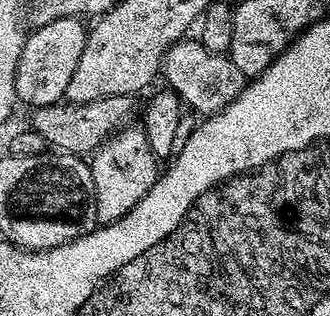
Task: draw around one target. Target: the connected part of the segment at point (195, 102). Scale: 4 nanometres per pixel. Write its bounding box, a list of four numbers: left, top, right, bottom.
[160,39,241,117]

